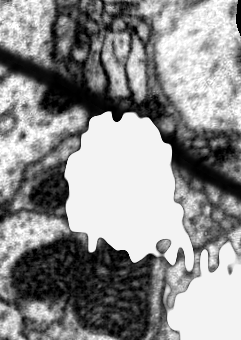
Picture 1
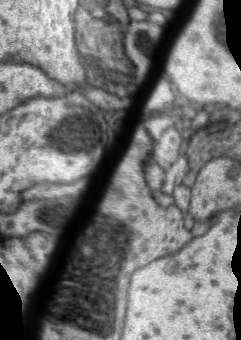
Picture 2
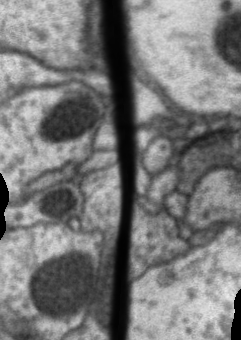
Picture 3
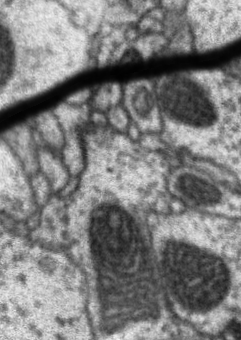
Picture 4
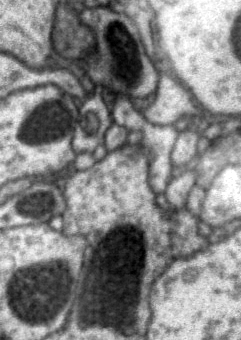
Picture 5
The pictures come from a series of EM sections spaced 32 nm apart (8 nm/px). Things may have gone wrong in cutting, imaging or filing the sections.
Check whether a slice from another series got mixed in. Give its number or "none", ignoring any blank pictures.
none

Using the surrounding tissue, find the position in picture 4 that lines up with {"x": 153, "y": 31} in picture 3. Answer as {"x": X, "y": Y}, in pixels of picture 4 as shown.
{"x": 65, "y": 49}

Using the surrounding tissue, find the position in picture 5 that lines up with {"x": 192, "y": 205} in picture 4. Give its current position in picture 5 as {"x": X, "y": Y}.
{"x": 43, "y": 220}

